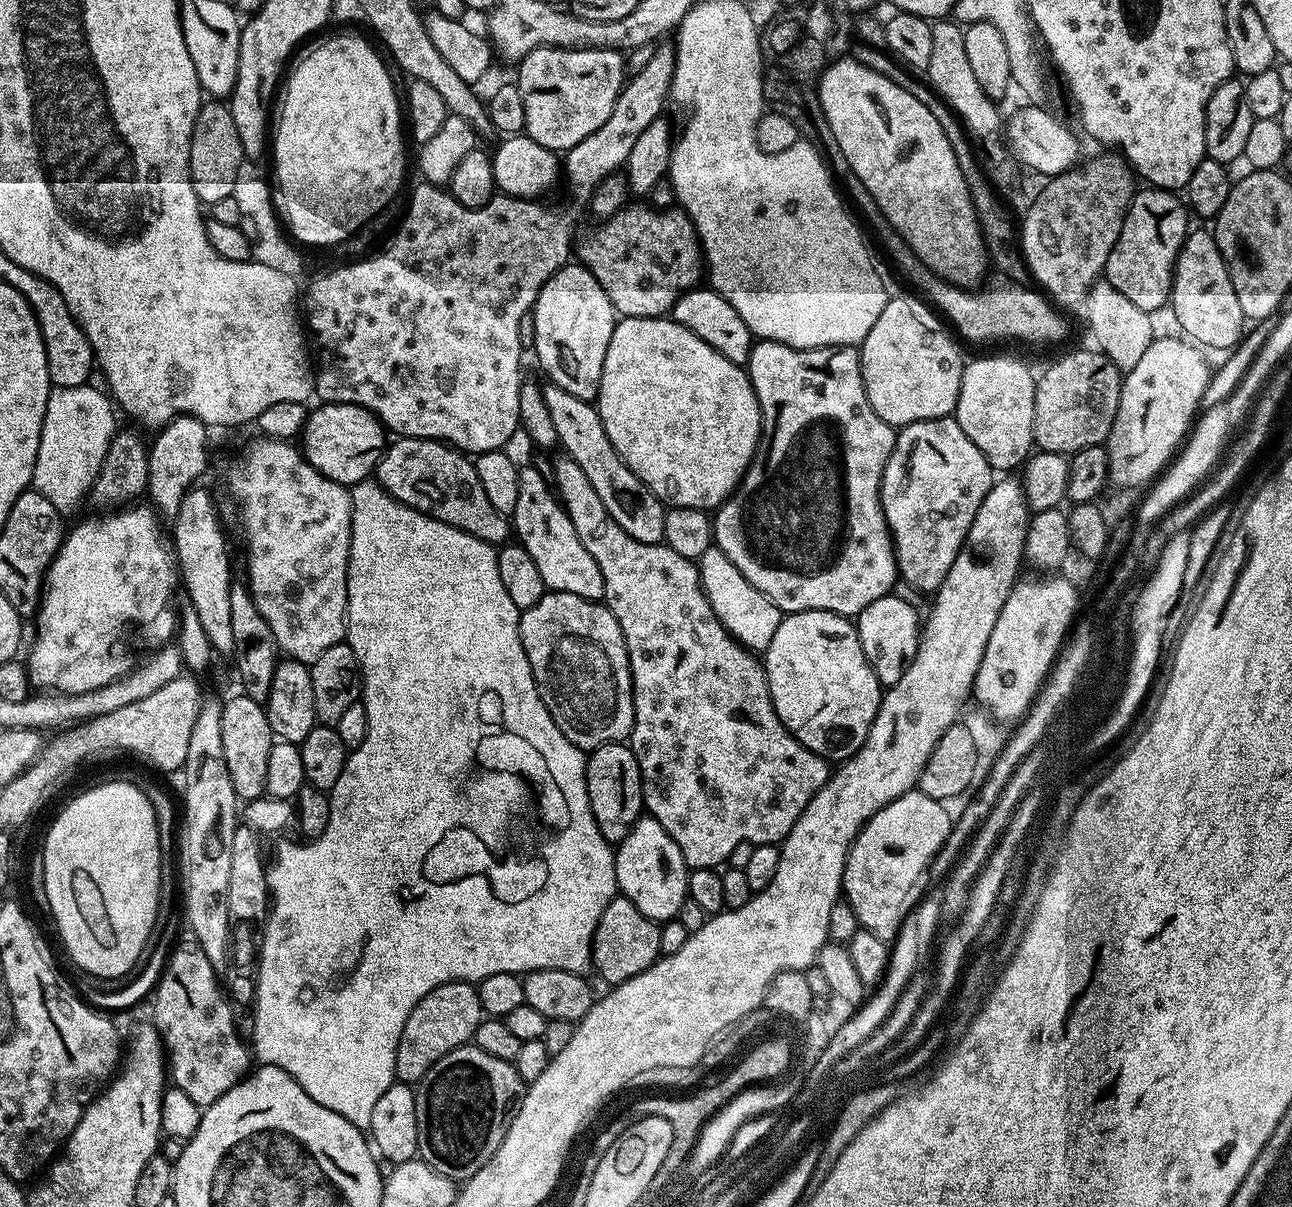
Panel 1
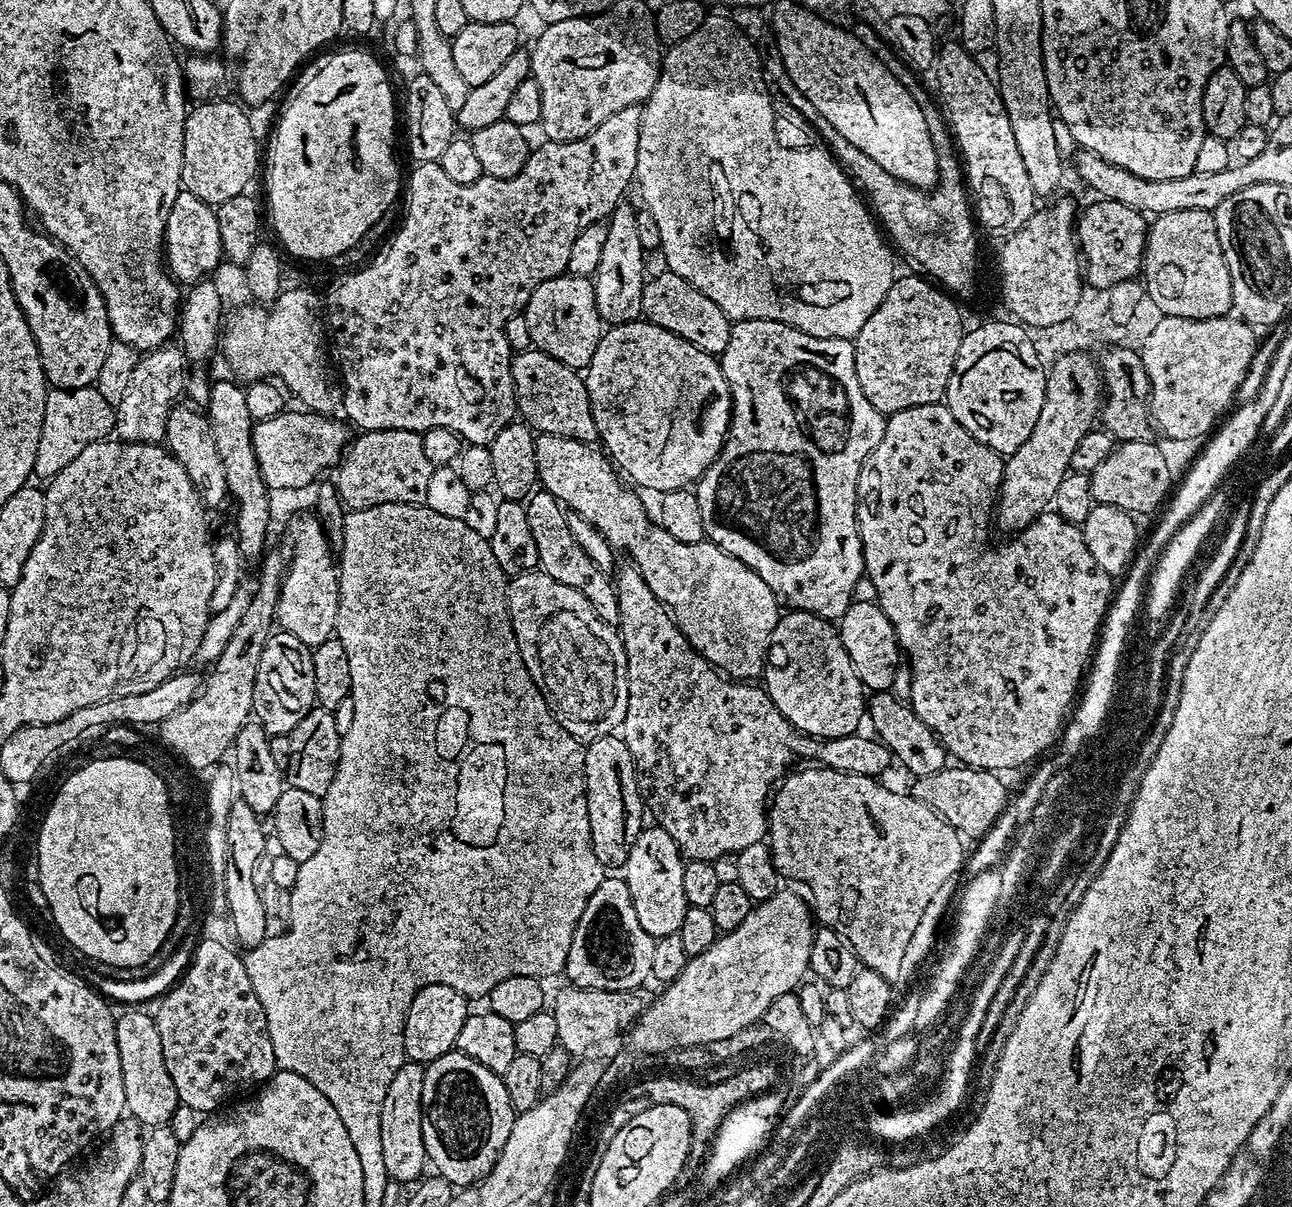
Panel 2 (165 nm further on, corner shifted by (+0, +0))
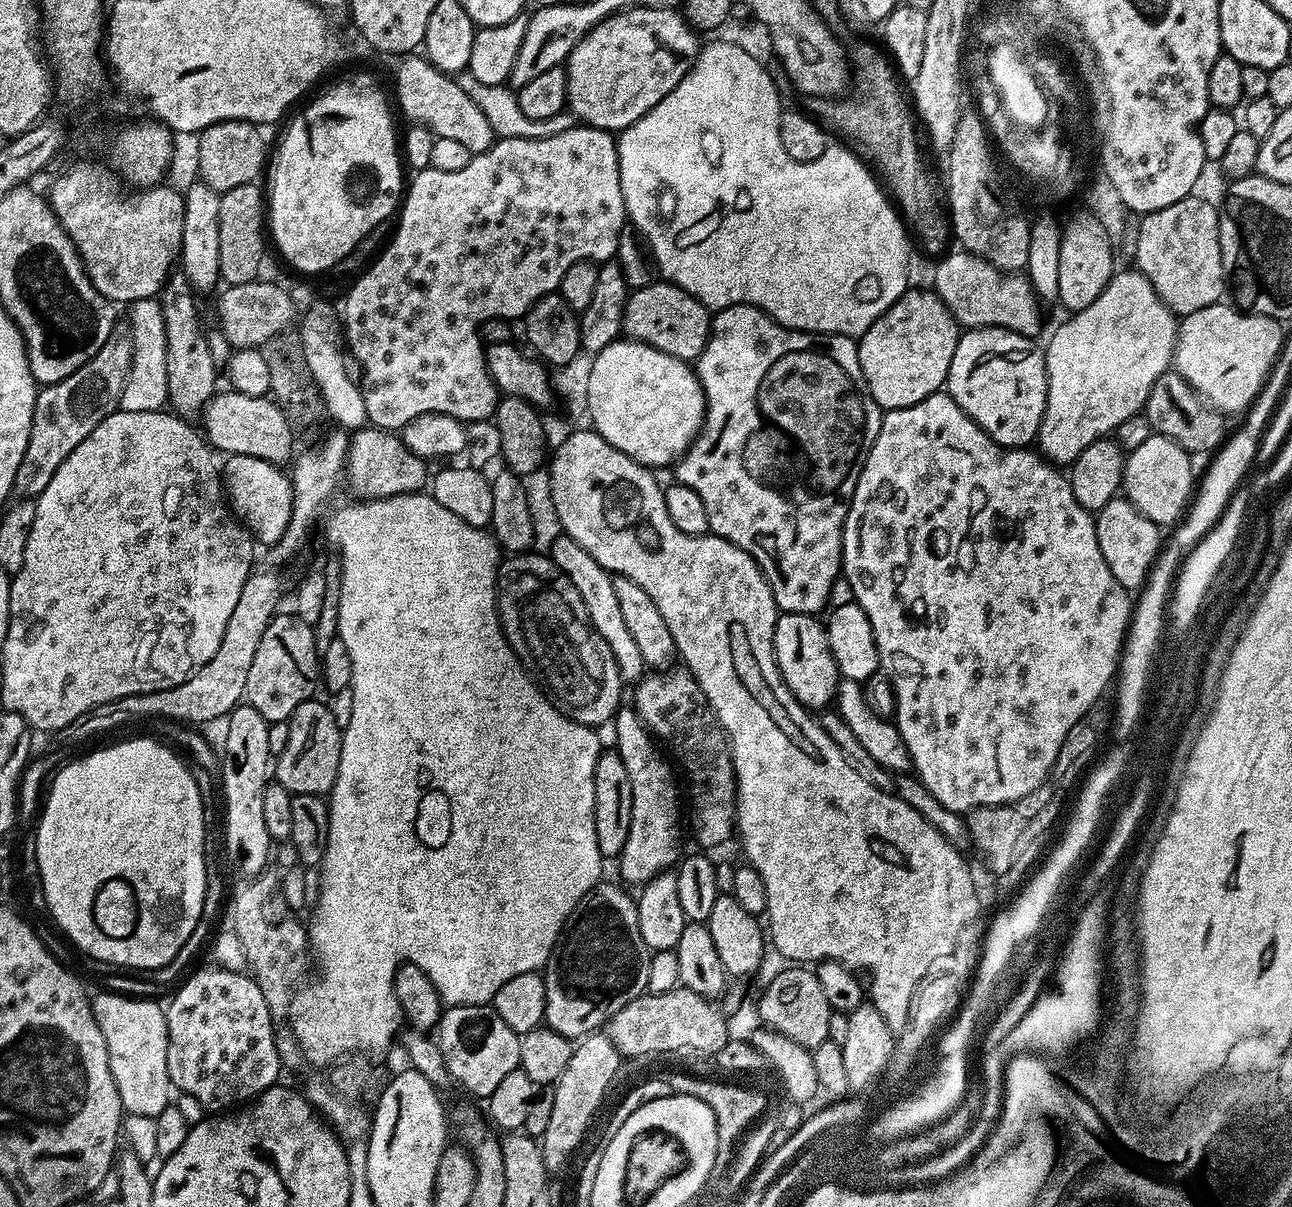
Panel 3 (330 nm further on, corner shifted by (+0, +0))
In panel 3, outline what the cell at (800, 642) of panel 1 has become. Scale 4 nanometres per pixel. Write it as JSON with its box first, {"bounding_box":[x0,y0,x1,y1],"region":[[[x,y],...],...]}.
{"bounding_box":[772,612,842,710],"region":[[[785,612],[777,615],[776,629],[772,635],[772,649],[776,652],[776,664],[784,685],[792,692],[793,698],[809,710],[824,708],[833,703],[834,689],[842,677],[830,650],[828,629],[820,624],[815,615]]]}

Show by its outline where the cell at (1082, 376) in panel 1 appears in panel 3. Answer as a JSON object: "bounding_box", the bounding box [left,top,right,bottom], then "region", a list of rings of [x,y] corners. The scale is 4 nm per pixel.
{"bounding_box":[1146,370,1225,454],"region":[[[1175,370],[1164,372],[1158,378],[1158,382],[1154,382],[1152,392],[1148,395],[1146,415],[1153,433],[1178,442],[1178,446],[1182,446],[1190,454],[1197,454],[1196,452],[1212,454],[1225,443],[1225,417],[1211,404],[1205,402],[1200,393],[1193,390]]]}

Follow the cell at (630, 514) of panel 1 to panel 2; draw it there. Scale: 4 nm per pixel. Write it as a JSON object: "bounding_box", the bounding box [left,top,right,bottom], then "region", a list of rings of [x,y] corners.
{"bounding_box":[512,350,598,445],"region":[[[539,350],[517,351],[512,358],[512,377],[519,419],[533,433],[558,434],[595,445],[598,437],[594,414],[590,410],[590,394],[584,385],[583,375],[577,369],[550,358]]]}

